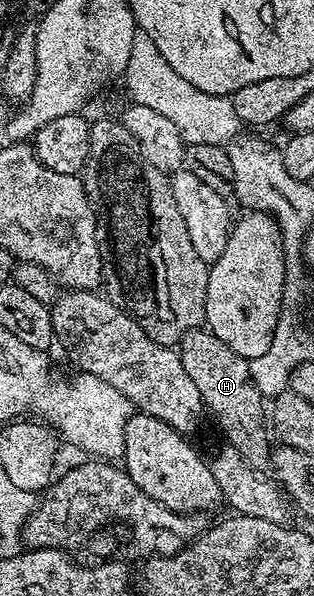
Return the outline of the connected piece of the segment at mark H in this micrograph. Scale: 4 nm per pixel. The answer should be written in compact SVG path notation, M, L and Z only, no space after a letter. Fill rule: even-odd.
M204 327L196 328L187 333L179 341L179 351L181 361L183 362L183 370L187 370L187 374L191 377L191 382L195 382L195 387L199 389L201 401L204 402L211 416L213 412L218 426L225 431L225 436L229 439L226 440L228 447L239 450L239 454L252 468L261 468L268 465L271 460L271 443L269 444L271 432L267 427L267 408L266 405L265 408L261 405L263 403L263 397L251 378L249 361L245 360L239 354L235 354L235 350L231 350L231 346L219 342L219 338L215 338L215 334L206 330Z

